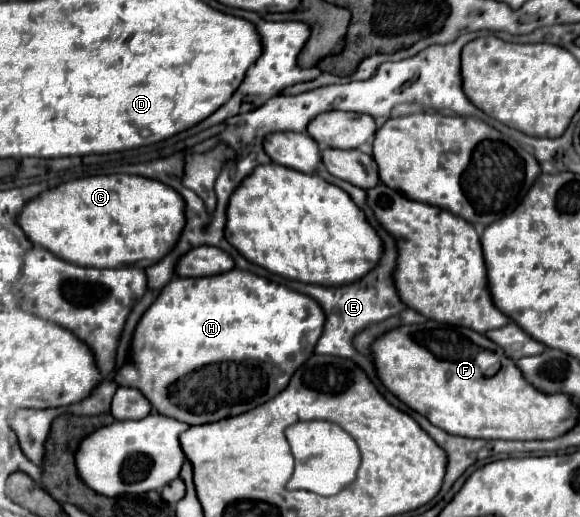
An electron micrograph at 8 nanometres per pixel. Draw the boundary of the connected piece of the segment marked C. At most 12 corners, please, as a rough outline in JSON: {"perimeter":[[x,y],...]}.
{"perimeter":[[133,174],[69,180],[17,224],[93,268],[147,268],[177,244],[183,198]]}

